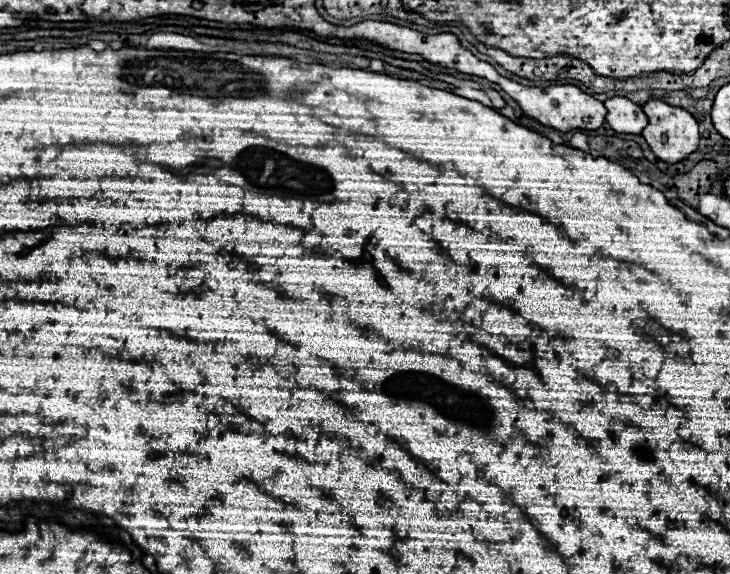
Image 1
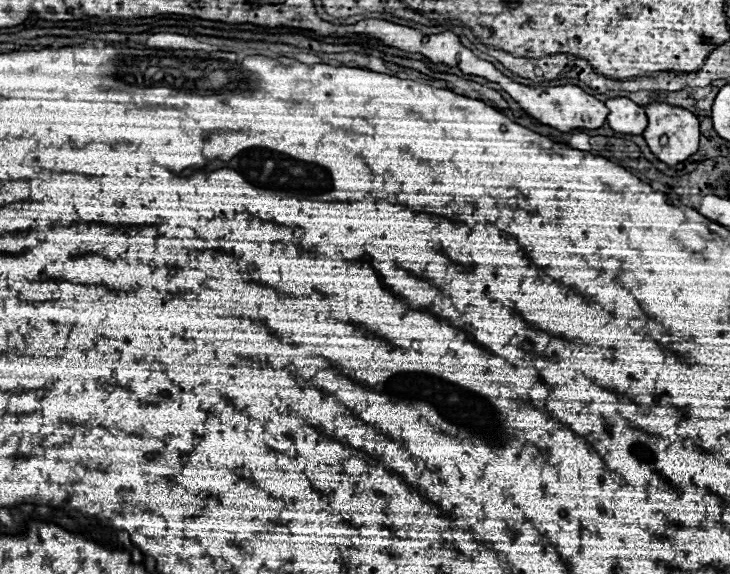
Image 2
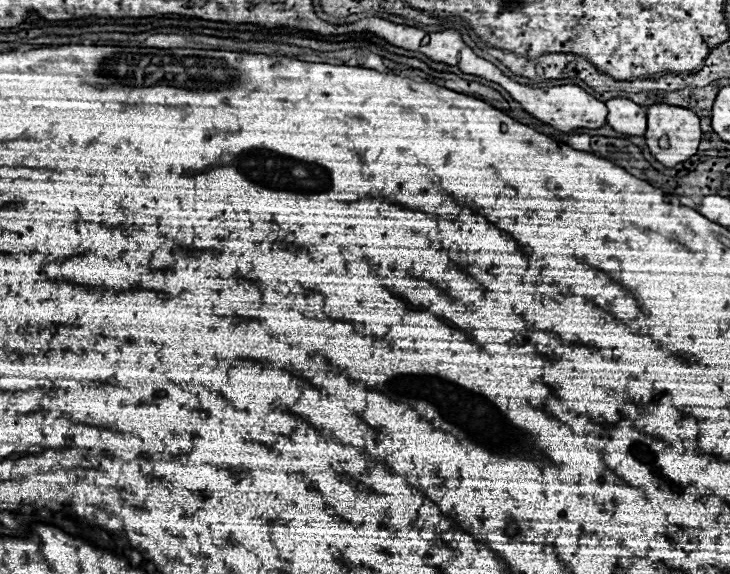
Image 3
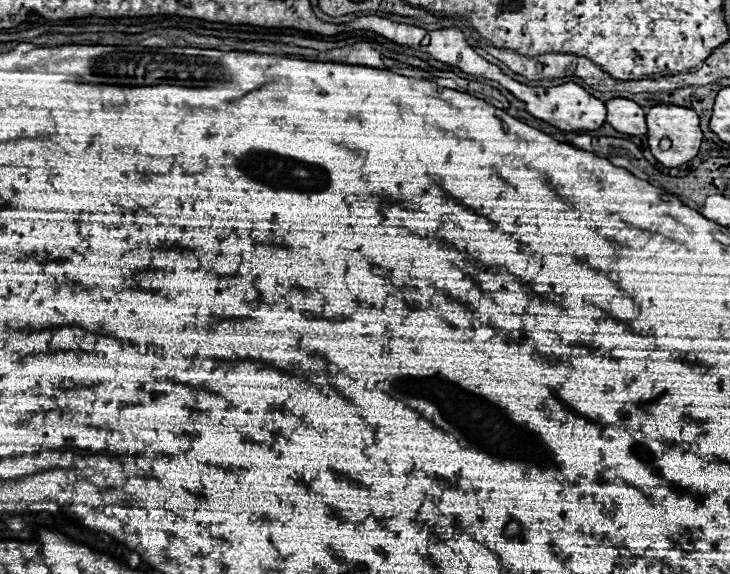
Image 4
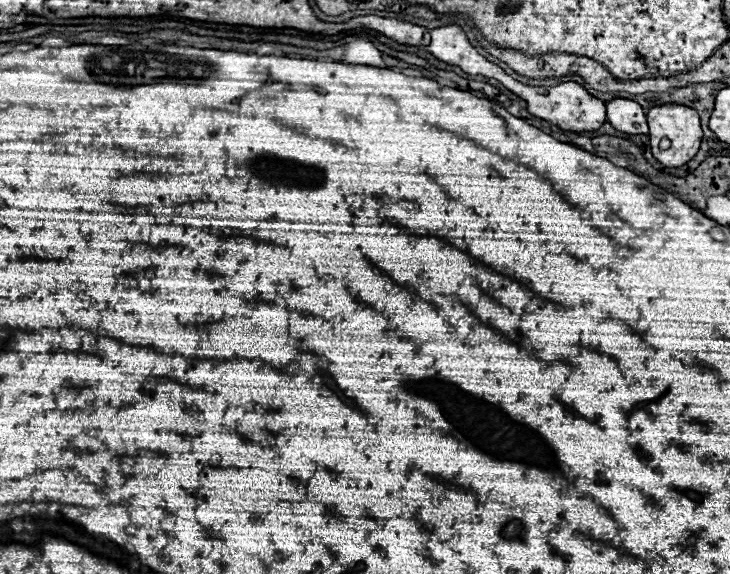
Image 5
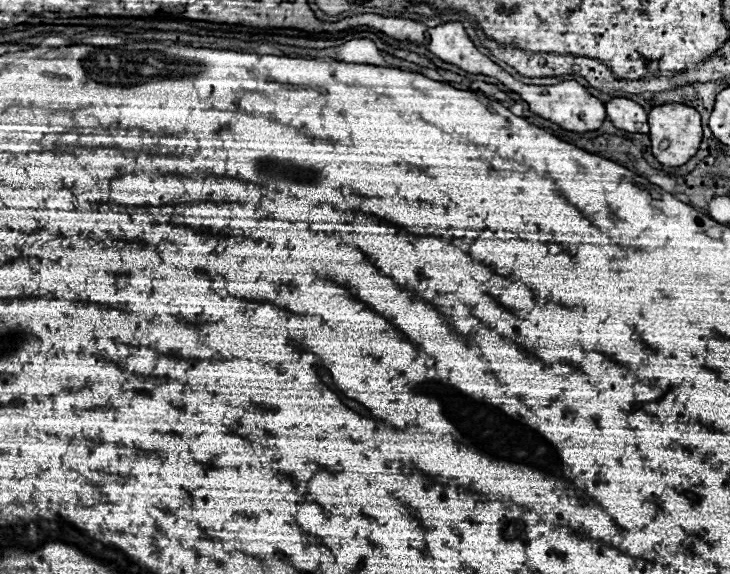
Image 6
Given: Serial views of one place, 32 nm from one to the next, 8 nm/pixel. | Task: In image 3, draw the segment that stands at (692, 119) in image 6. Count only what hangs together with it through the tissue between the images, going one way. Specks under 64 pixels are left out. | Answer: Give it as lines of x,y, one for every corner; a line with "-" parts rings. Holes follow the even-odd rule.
654,104
654,106
648,108
646,144
648,144
650,152
656,156
656,160
660,160
666,168
674,168
676,164
682,164
682,162
690,160
698,152
700,138
702,138
700,120
698,120
698,116
692,110
680,108
680,106
670,106
670,104
-
662,136
668,136
668,140
670,140
670,148
666,148
666,150
662,150
658,146
658,140

